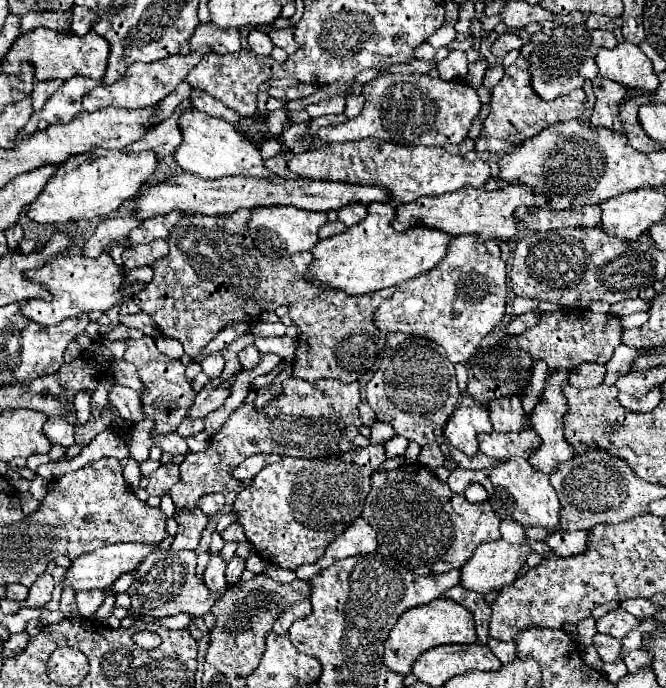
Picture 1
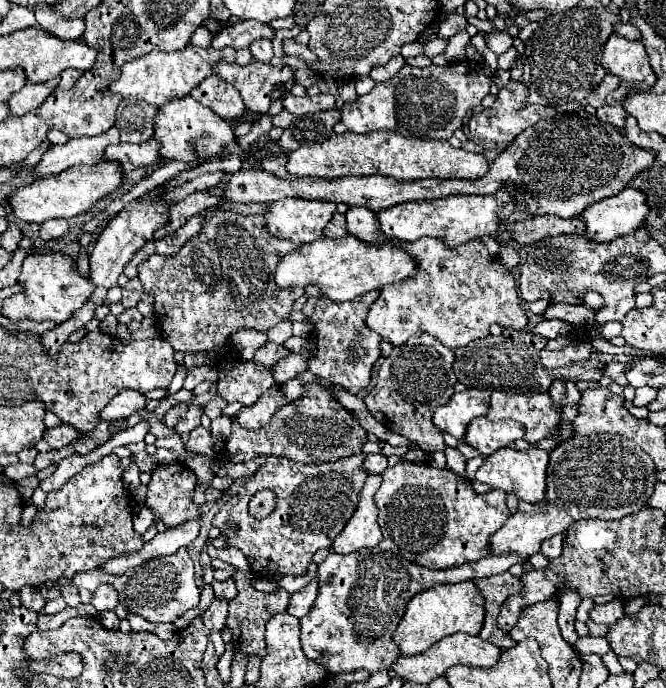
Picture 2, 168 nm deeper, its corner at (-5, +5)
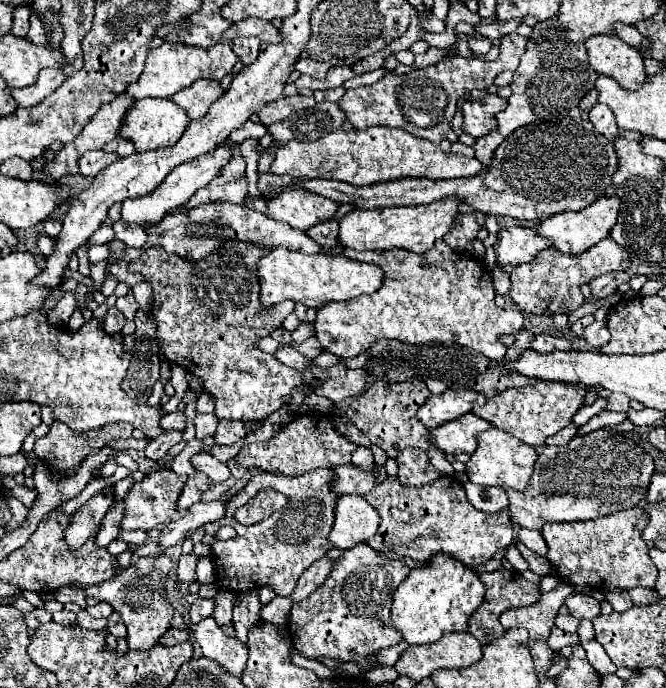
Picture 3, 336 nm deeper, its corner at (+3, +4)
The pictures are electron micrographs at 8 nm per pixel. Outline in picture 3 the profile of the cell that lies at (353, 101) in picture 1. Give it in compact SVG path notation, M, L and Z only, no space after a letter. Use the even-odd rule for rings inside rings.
M305 57L305 59L299 59L299 61L297 61L295 69L297 69L299 73L307 73L307 75L311 75L311 77L325 79L325 77L327 77L327 71L331 69L331 65L329 65L329 63L319 63L319 61L311 59L311 57Z

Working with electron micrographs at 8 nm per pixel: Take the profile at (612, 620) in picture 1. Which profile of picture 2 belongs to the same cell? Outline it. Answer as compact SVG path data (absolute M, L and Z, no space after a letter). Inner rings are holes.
M613 598L607 604L595 604L589 614L591 614L593 622L605 624L605 626L613 626L617 620L621 620L625 616L625 610L623 610L623 602Z

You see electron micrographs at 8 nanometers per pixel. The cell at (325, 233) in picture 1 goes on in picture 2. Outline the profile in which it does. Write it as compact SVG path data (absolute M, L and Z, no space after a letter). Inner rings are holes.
M335 212L335 214L333 214L333 218L329 220L329 224L325 226L323 234L325 234L325 236L331 236L331 238L341 238L341 236L345 236L345 232L347 232L345 216L343 216L343 214L339 214L339 212Z

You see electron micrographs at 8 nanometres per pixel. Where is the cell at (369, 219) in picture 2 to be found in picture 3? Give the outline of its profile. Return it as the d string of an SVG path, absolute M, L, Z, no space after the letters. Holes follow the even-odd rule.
M437 241L437 245L421 255L391 249L391 251L353 251L345 249L345 257L377 265L383 271L383 285L371 295L361 295L349 299L347 305L329 305L317 311L317 319L313 323L315 337L323 351L333 353L337 357L357 357L359 353L367 351L371 343L387 337L387 339L401 339L409 345L423 345L429 341L453 341L457 345L475 349L489 359L503 359L507 347L501 343L501 335L513 335L523 325L521 311L503 311L495 305L495 289L491 283L489 271L469 255L457 255L445 241Z

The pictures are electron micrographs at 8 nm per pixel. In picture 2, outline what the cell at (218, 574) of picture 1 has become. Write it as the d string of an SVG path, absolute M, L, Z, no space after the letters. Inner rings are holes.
M213 598L211 606L203 612L203 624L207 630L223 630L227 618L227 602Z

